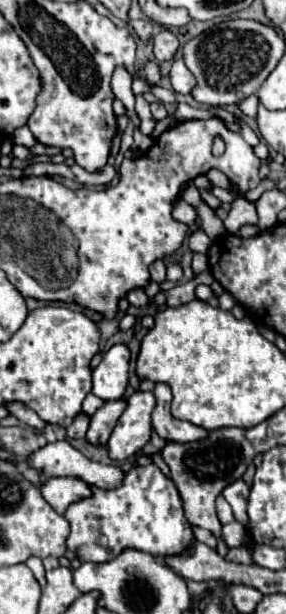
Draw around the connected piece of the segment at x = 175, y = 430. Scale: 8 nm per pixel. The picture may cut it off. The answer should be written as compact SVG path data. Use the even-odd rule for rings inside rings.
M157 384L153 394L157 398L157 406L153 410L153 428L163 440L177 442L177 444L189 444L195 440L203 440L203 436L207 436L205 428L199 428L191 422L177 420L171 416L169 412L171 390L167 384Z

